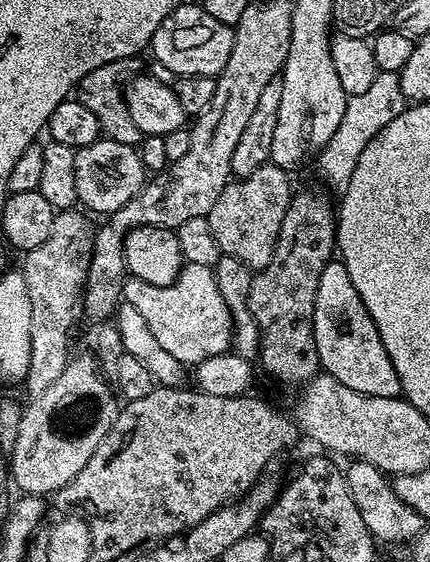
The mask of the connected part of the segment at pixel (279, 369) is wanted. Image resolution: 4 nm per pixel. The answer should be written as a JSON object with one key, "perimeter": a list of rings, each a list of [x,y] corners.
{"perimeter":[[[307,188],[304,192],[296,191],[292,195],[289,206],[285,210],[285,222],[281,222],[281,234],[275,243],[273,258],[269,258],[267,267],[258,269],[252,275],[251,285],[249,286],[249,310],[251,311],[252,318],[255,319],[255,325],[259,331],[258,363],[261,365],[261,368],[261,363],[263,363],[263,368],[269,375],[276,376],[277,379],[284,380],[287,384],[296,384],[296,386],[306,384],[307,381],[312,380],[320,371],[317,342],[315,341],[315,331],[313,330],[313,306],[317,302],[317,282],[321,282],[321,270],[325,270],[325,266],[333,259],[337,252],[337,208],[333,200],[331,204],[330,198],[332,199],[332,197],[326,191],[323,192],[318,192],[315,188]]]}

